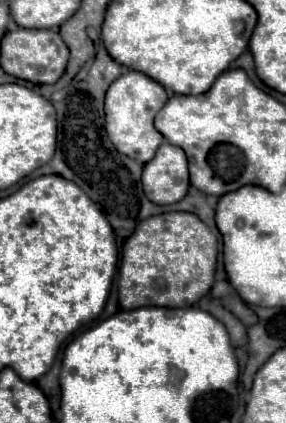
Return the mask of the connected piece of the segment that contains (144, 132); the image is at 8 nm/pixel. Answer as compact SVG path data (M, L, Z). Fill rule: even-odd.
M128 71L110 85L106 93L106 131L120 153L142 163L154 157L164 137L154 129L152 121L154 115L164 107L166 99L168 95L164 87L140 71Z

